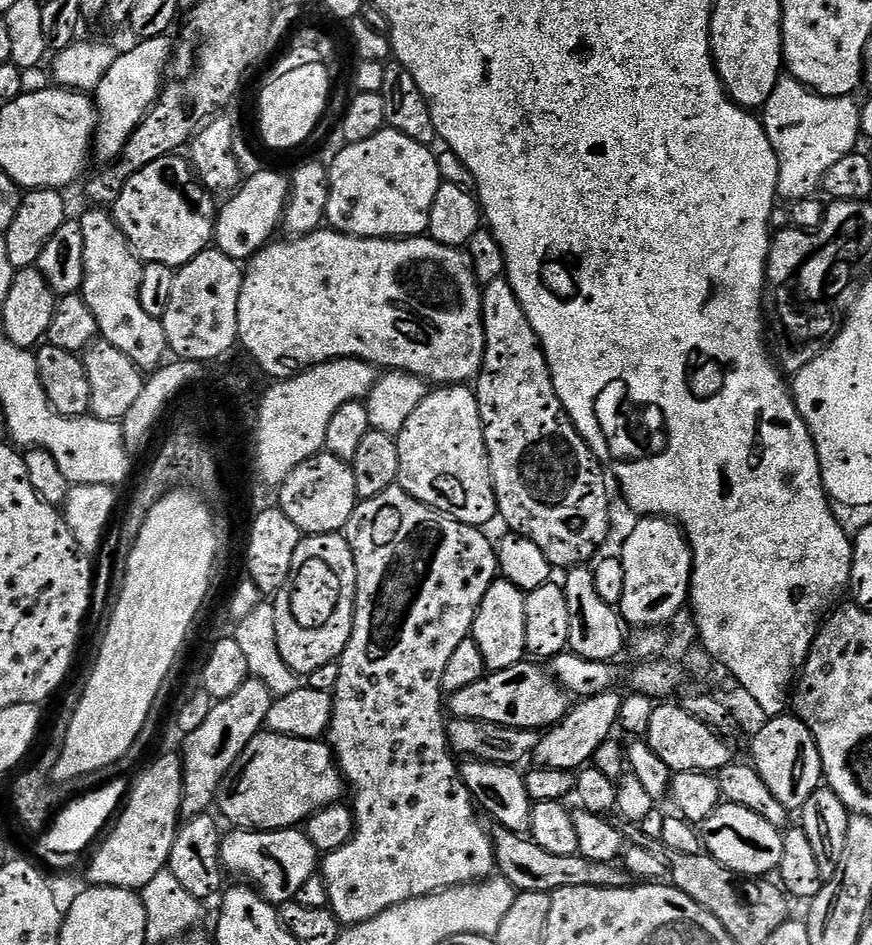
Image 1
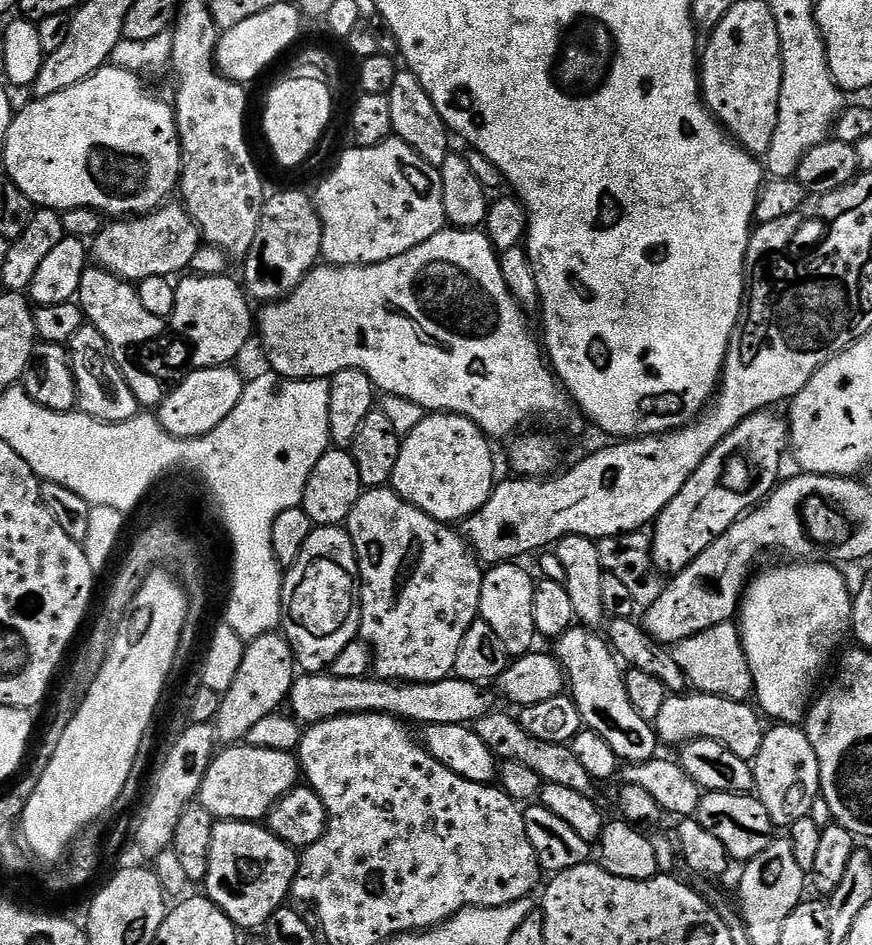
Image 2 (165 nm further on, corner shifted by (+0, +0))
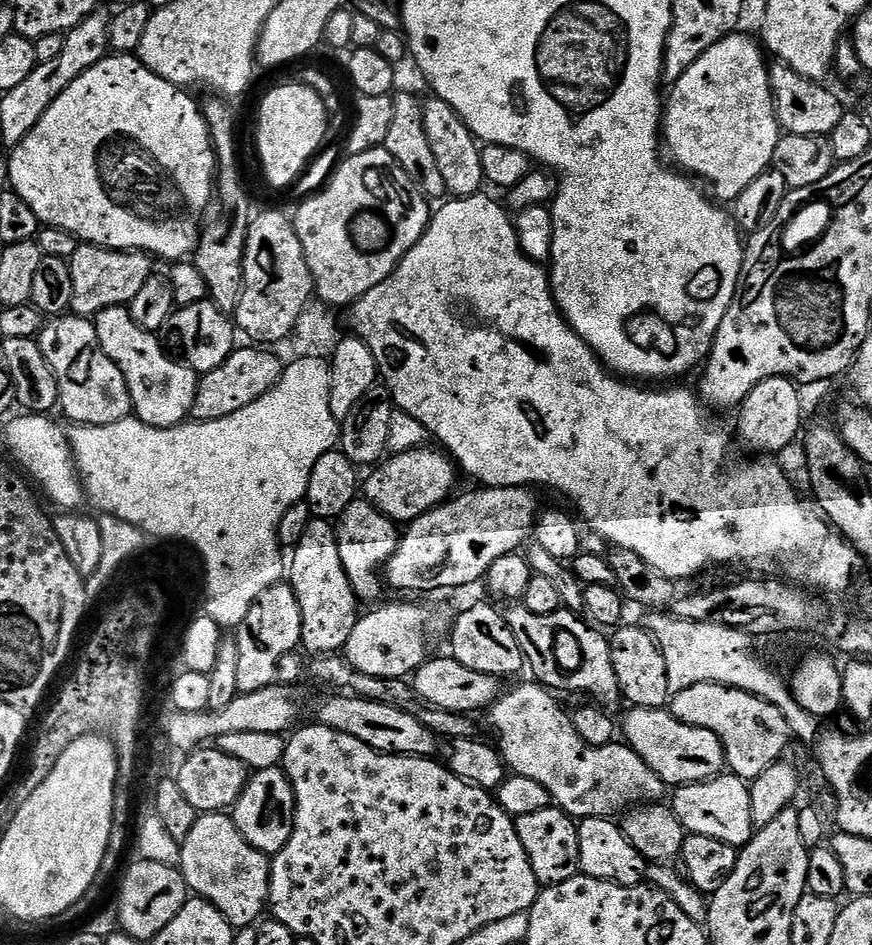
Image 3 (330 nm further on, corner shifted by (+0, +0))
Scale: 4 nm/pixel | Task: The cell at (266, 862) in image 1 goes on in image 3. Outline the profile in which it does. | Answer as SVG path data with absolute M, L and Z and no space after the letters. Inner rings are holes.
M224 812L197 815L194 830L190 830L180 845L178 867L189 889L199 899L209 900L223 914L226 922L232 924L233 929L251 929L265 915L272 873L270 857L242 838L231 815Z

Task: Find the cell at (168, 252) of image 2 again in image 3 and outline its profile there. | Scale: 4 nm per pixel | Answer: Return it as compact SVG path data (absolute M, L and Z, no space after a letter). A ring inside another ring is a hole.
M81 242L68 261L70 278L74 278L71 315L95 318L107 308L131 305L138 290L142 290L142 286L146 286L146 282L153 276L152 264L154 265L153 257L147 252L119 252L113 248Z

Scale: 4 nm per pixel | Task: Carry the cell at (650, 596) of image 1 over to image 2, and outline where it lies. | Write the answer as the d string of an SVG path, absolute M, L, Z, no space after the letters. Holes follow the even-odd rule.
M768 410L755 412L744 419L722 442L718 442L718 446L714 446L712 453L704 459L702 466L698 466L698 470L690 474L686 486L682 486L682 490L674 494L674 502L670 502L670 506L666 506L666 510L662 510L662 514L656 517L650 537L657 573L671 578L686 570L686 566L690 566L690 562L694 562L694 558L698 558L698 554L706 550L706 546L726 534L726 530L730 530L736 520L745 512L751 512L760 501L771 494L781 479L780 463L784 460L784 451L787 453L790 448L789 425L781 417L780 421L778 417L771 416L772 414Z

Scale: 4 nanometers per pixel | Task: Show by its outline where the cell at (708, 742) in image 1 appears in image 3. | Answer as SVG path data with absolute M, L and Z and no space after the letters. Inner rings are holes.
M700 684L687 687L686 690L671 697L670 711L674 718L690 726L698 726L702 730L710 730L710 734L718 734L724 747L727 771L745 782L757 780L759 776L766 774L766 770L770 770L770 766L781 763L783 756L780 755L787 750L788 742L793 739L790 727L782 718L782 710L778 710L778 706L771 705L770 702L747 693L746 690L730 688L722 684Z

